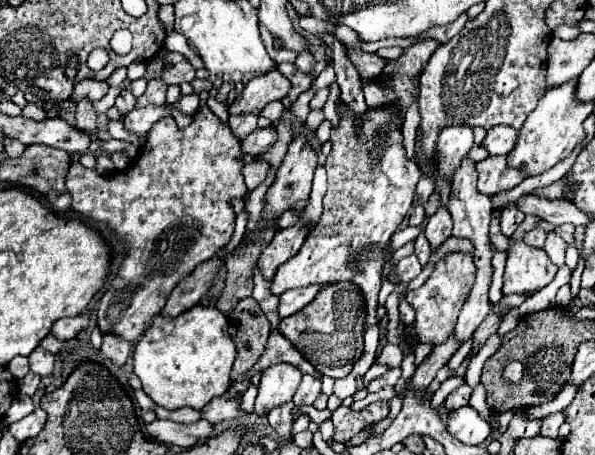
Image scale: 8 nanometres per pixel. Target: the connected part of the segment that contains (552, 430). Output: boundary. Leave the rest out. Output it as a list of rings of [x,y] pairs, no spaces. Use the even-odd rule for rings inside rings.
[[[552,413],[552,415],[548,415],[546,419],[544,419],[544,423],[542,423],[542,431],[540,431],[540,435],[542,437],[552,437],[552,439],[558,439],[558,429],[560,429],[560,425],[564,423],[564,415],[562,413]]]

